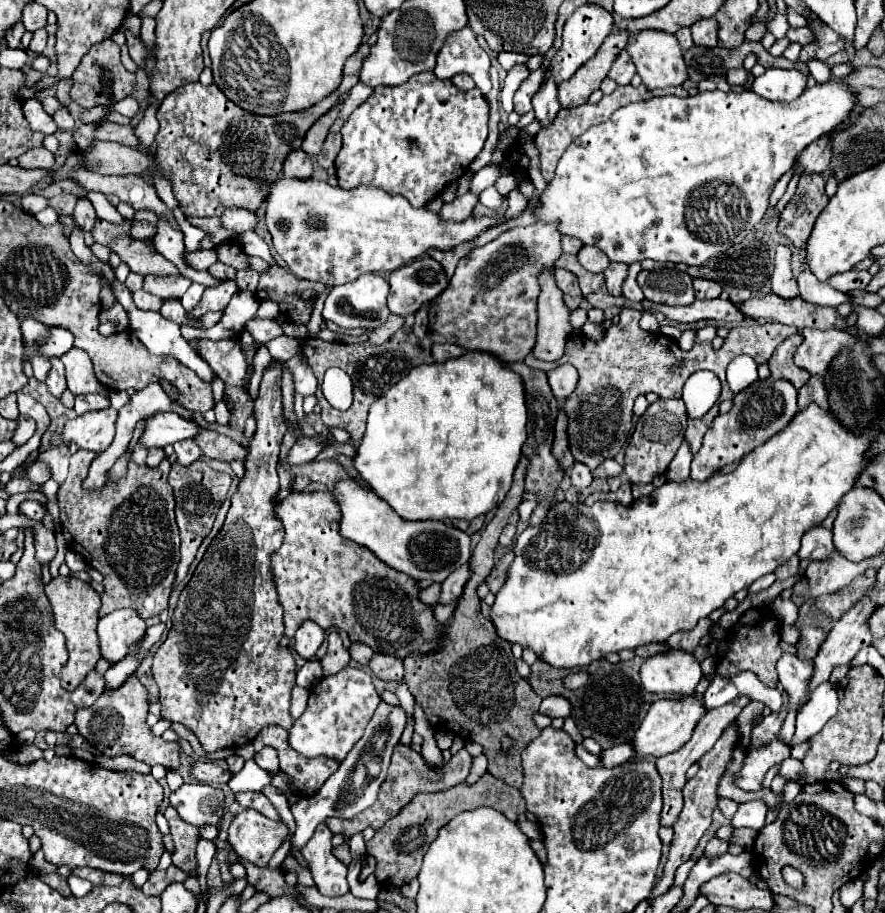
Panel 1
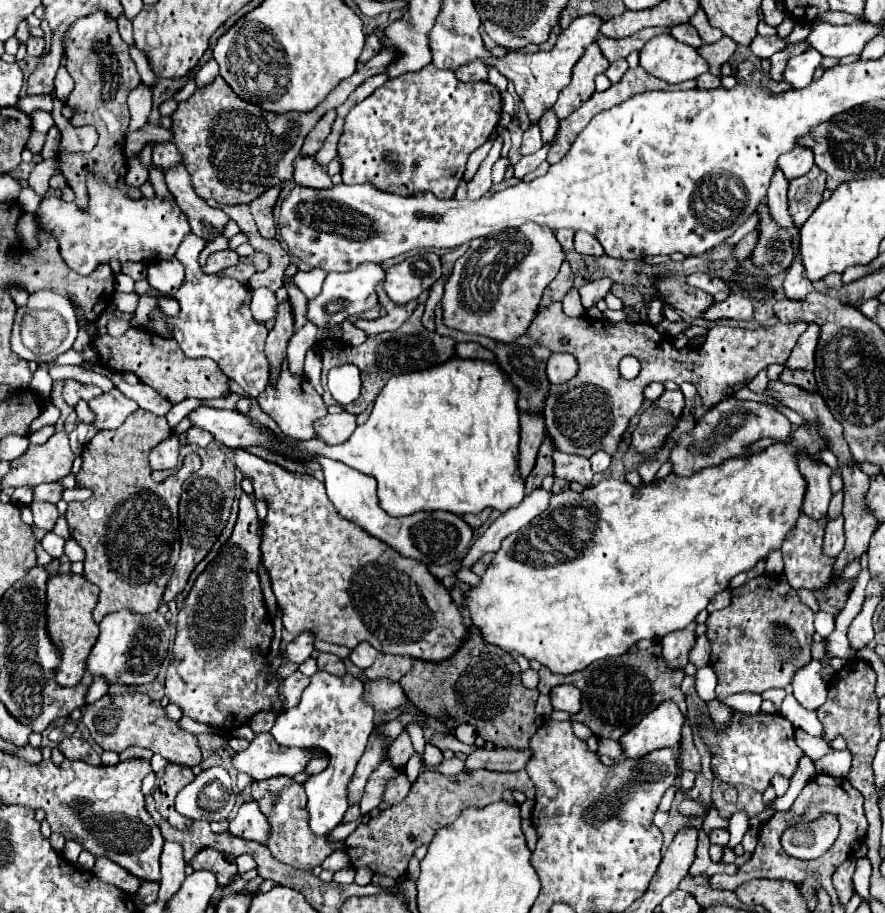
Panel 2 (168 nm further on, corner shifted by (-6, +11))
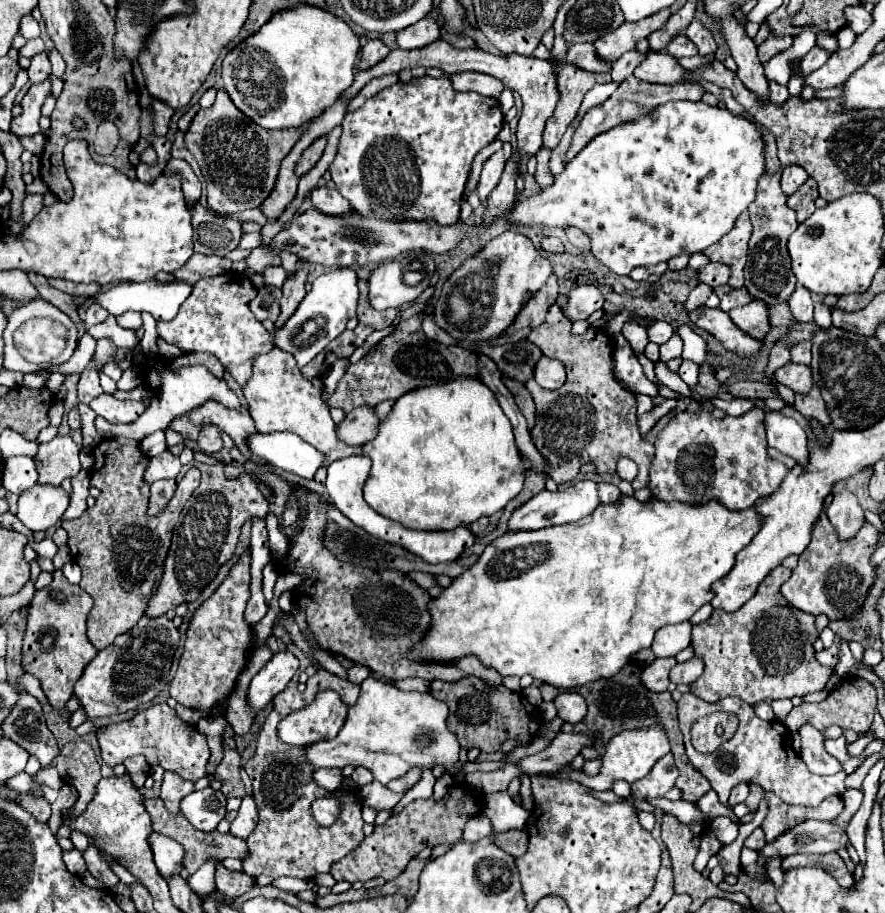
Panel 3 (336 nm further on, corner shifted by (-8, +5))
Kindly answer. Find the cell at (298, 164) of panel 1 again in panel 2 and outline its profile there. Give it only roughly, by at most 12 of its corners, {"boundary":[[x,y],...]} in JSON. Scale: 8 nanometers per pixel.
{"boundary":[[299,156],[295,182],[309,188],[333,186],[329,174],[313,160]]}

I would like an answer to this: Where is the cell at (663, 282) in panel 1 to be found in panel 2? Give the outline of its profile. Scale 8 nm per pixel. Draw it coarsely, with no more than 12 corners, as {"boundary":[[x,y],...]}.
{"boundary":[[683,276],[659,280],[667,304],[701,318],[711,294],[687,286]]}

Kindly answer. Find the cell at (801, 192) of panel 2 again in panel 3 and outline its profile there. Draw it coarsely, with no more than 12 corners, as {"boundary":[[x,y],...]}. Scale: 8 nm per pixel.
{"boundary":[[809,178],[787,206],[797,212],[797,222],[815,212],[817,182]]}

